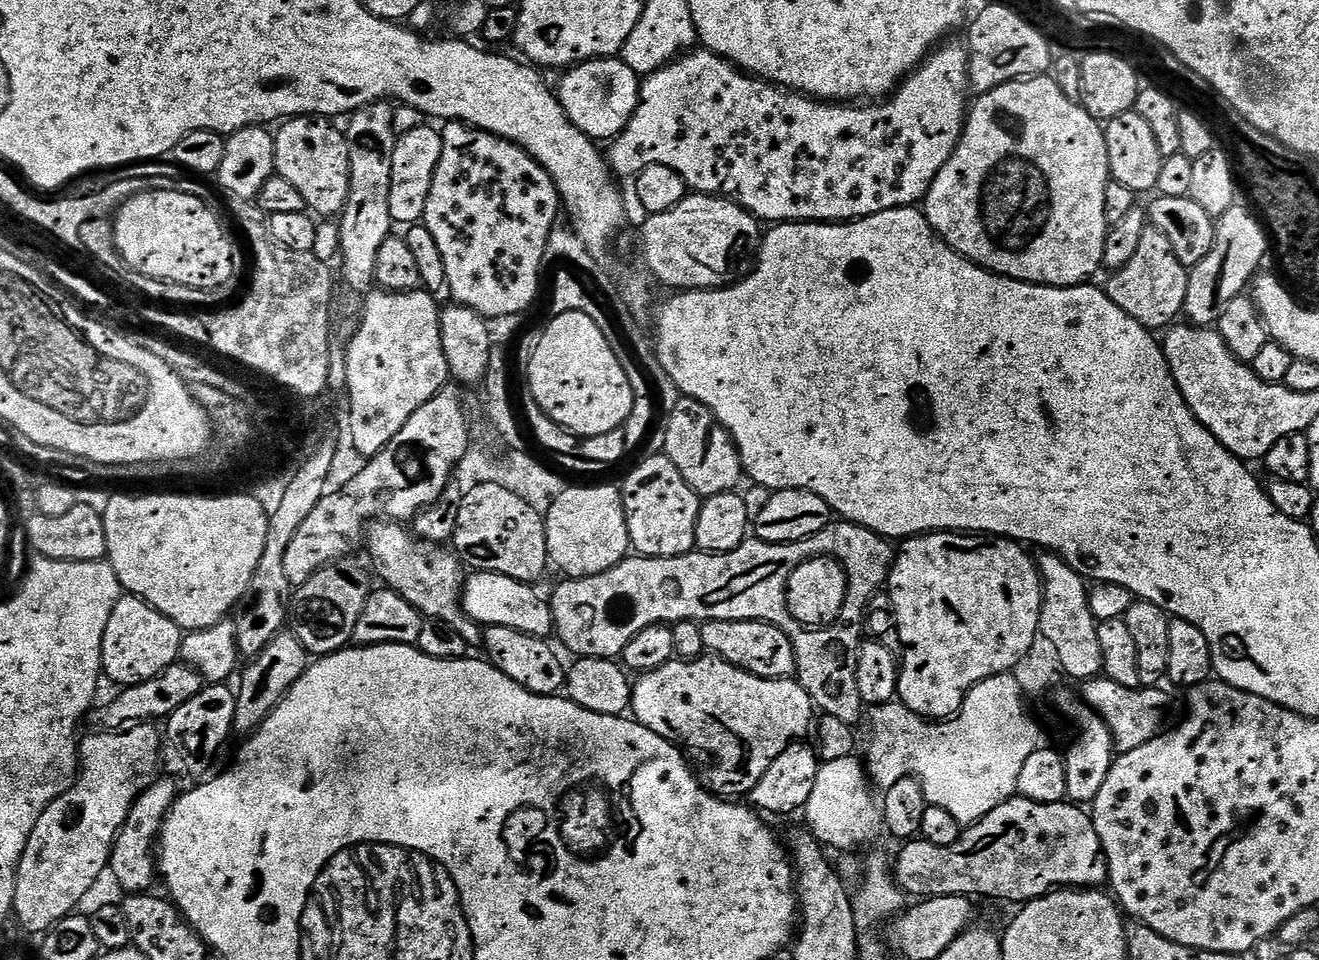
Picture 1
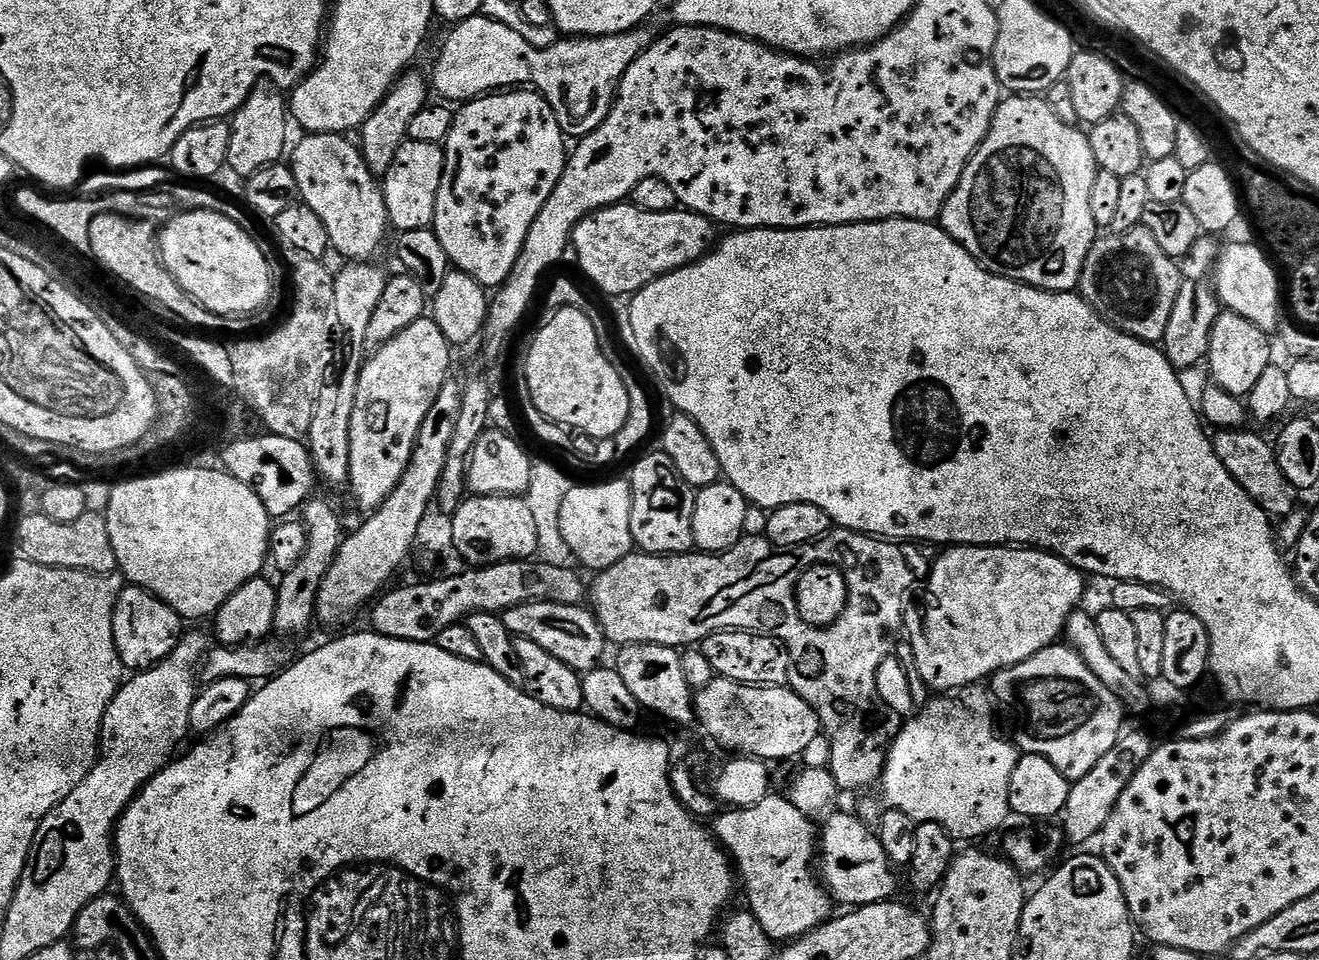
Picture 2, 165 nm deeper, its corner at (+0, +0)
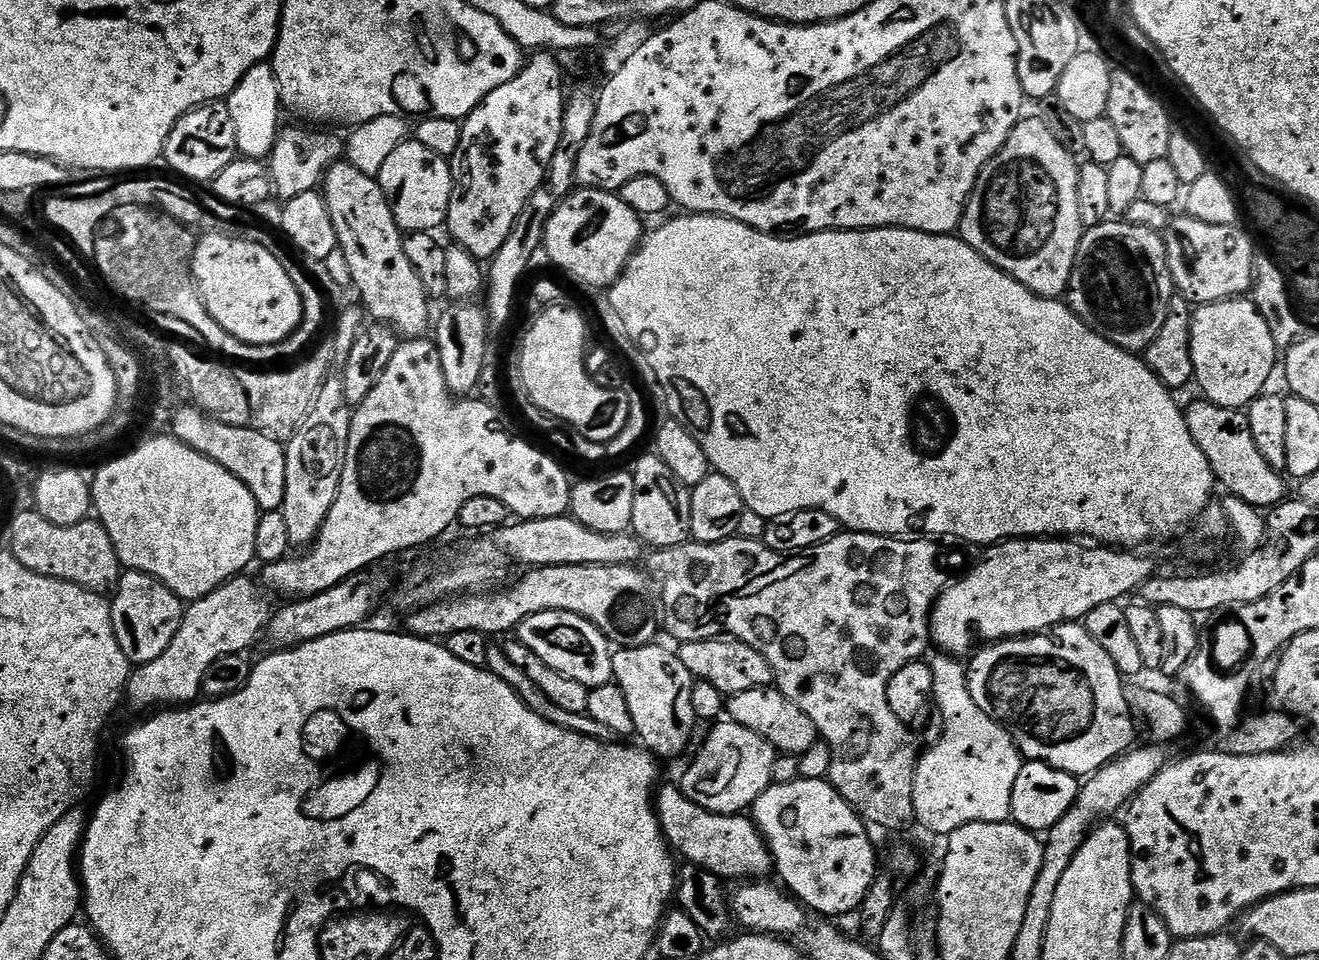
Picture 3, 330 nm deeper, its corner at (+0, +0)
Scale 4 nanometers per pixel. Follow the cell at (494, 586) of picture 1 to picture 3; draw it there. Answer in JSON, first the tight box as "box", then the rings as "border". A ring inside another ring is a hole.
{"box":[518,612,613,690],"border":[[[569,612],[534,614],[521,622],[518,629],[518,638],[527,648],[534,650],[534,654],[538,654],[538,658],[542,658],[542,662],[546,662],[546,666],[551,666],[553,670],[558,670],[558,674],[566,674],[566,678],[574,678],[574,682],[582,682],[582,686],[586,686],[589,690],[603,684],[613,683],[613,645],[608,637],[603,636],[589,620],[582,618],[578,614],[570,614]]]}

